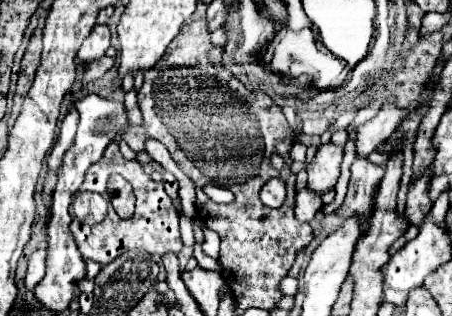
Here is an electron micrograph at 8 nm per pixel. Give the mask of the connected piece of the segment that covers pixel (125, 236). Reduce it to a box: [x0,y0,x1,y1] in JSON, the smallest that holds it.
[72,143,182,265]

